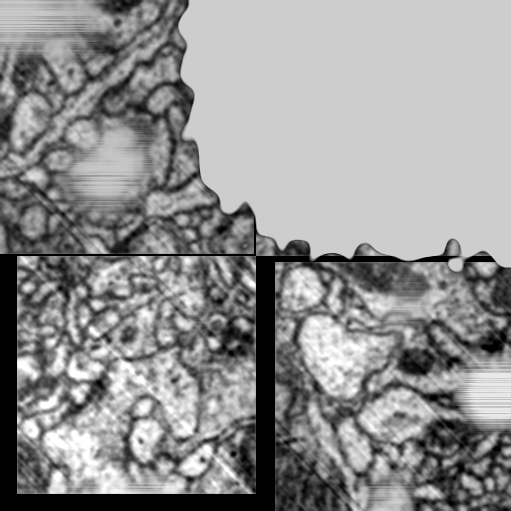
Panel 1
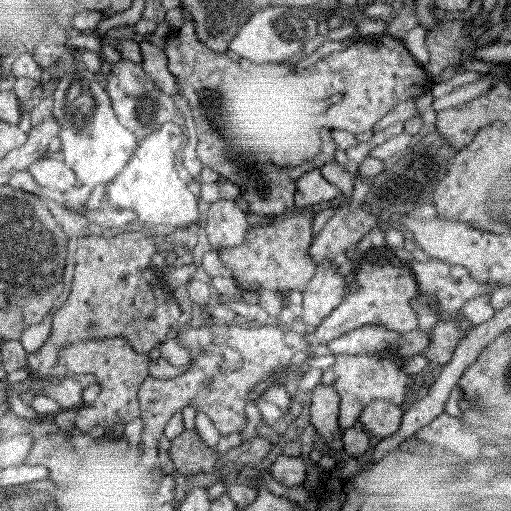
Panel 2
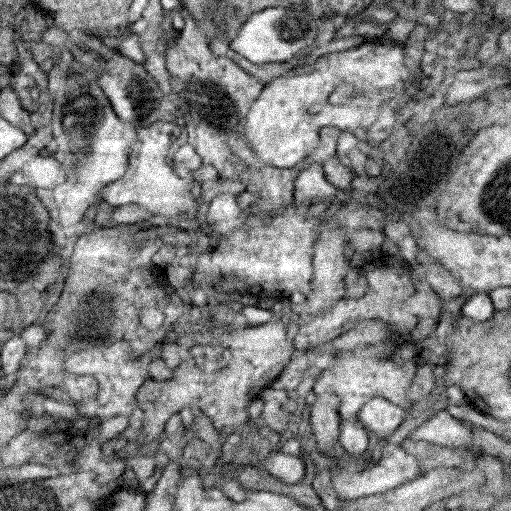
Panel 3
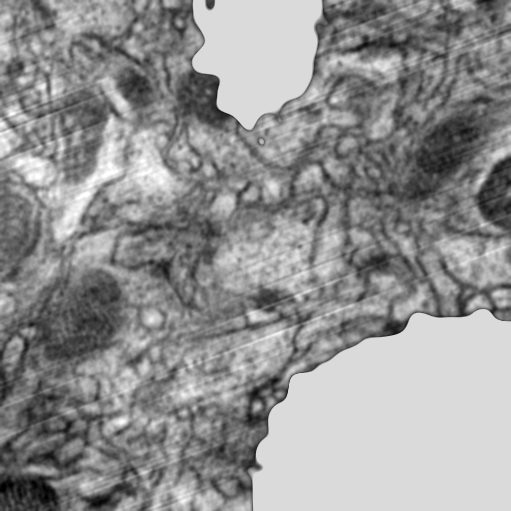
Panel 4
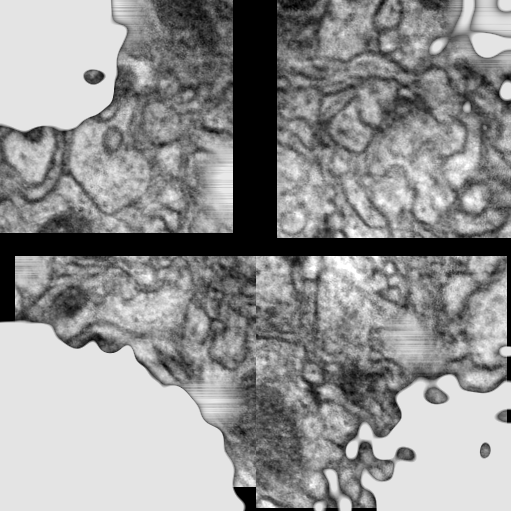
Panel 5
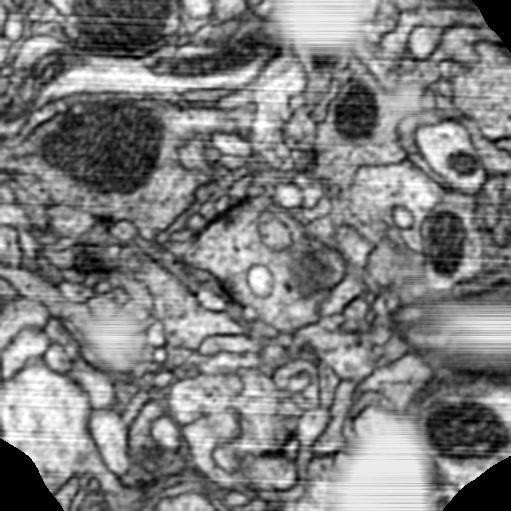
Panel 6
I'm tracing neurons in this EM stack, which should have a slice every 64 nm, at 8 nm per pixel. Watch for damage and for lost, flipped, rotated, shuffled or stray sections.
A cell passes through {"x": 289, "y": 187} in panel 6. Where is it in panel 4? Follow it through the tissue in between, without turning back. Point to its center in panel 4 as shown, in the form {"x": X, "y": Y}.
{"x": 225, "y": 206}

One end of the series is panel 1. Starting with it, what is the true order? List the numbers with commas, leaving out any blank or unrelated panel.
1, 2, 3, 4, 5, 6

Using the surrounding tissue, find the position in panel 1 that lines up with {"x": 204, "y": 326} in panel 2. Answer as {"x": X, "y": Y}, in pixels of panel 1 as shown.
{"x": 202, "y": 293}

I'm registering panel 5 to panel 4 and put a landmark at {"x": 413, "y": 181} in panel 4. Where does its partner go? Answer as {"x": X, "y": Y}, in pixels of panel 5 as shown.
{"x": 207, "y": 60}

